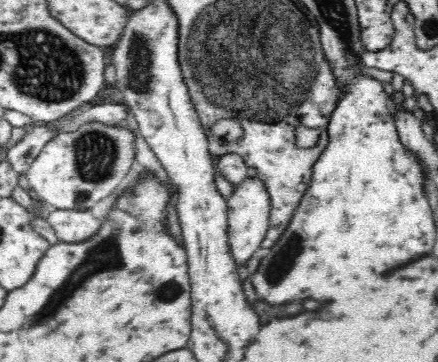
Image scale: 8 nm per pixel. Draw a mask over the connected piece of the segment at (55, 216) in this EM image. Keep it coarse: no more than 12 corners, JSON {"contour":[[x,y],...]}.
{"contour":[[92,209],[56,210],[48,223],[60,242],[90,239],[101,226]]}

